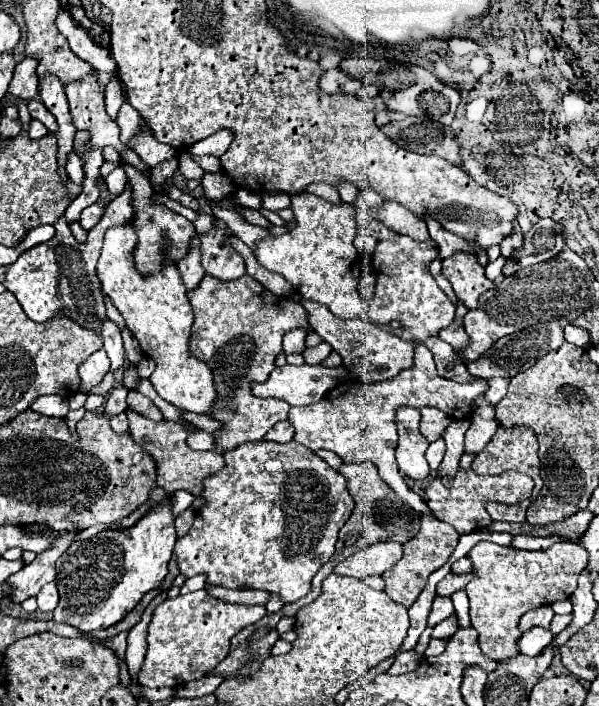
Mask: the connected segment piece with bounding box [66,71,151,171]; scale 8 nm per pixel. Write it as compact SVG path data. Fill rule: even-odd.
M94 71L86 77L82 77L82 81L74 81L70 85L66 85L66 95L68 95L68 103L70 103L70 113L72 113L72 119L74 119L74 125L76 129L88 129L92 133L92 139L90 139L90 145L84 153L80 153L80 159L84 159L92 149L102 149L106 145L112 145L116 147L116 150L122 155L122 158L127 163L134 166L140 171L145 169L151 169L146 163L144 163L140 157L131 149L126 149L124 143L120 141L120 129L118 125L108 117L106 113L106 107L104 107L104 89L108 85L110 79L114 79L116 75L114 73L100 73L100 71Z

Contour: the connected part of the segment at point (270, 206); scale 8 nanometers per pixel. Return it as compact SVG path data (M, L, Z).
M266 193L262 197L264 197L262 207L268 209L268 211L280 211L284 207L290 207L290 195L284 195L284 193Z

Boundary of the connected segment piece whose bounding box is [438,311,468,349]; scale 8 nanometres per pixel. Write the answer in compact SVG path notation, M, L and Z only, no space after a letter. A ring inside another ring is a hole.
M458 311L456 313L456 321L438 333L438 337L444 339L444 341L448 341L454 349L460 349L464 343L468 343L468 335L464 331L461 323L462 316L465 314L466 312Z

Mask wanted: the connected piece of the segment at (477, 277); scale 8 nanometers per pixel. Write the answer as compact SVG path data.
M456 253L442 259L442 273L452 283L458 301L470 311L478 307L478 297L492 289L492 283L484 275L484 267L470 253Z

